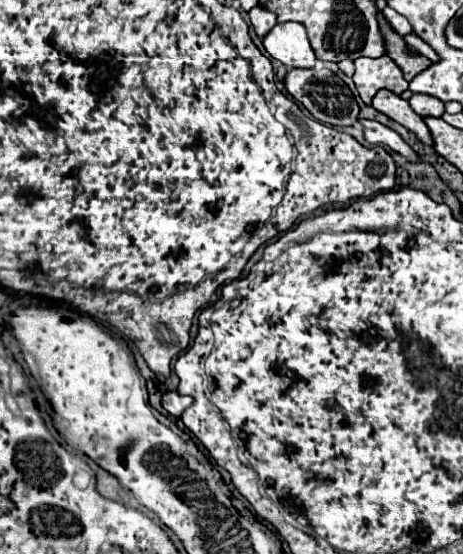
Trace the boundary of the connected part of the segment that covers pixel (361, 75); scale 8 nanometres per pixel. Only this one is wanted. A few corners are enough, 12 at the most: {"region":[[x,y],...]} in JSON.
{"region":[[389,55],[355,59],[353,81],[365,105],[381,89],[407,83]]}

